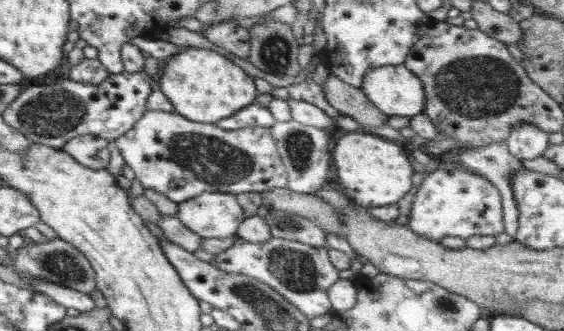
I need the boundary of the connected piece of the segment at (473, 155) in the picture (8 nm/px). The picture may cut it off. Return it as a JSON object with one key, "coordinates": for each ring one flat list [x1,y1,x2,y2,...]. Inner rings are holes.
{"coordinates":[[493,142,463,152,443,151,444,156,453,156,459,164,486,178,500,193,502,199,504,231,514,237,518,227,519,209,513,198,511,178,521,172,524,166,521,161,507,150,506,142]]}

